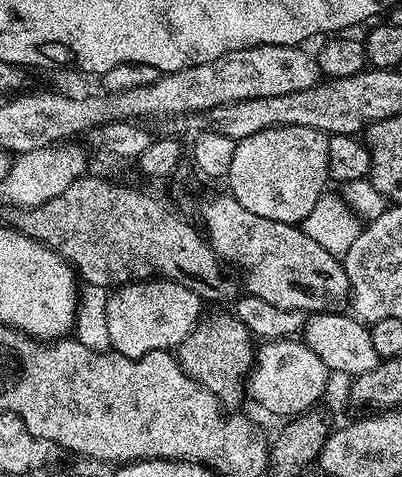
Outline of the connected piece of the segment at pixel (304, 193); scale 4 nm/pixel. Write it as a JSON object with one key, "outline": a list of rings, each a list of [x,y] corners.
{"outline":[[[276,126],[237,141],[232,166],[224,178],[225,183],[230,183],[229,195],[248,214],[272,218],[272,222],[301,225],[327,191],[329,145],[330,137],[312,130],[312,126]]]}

